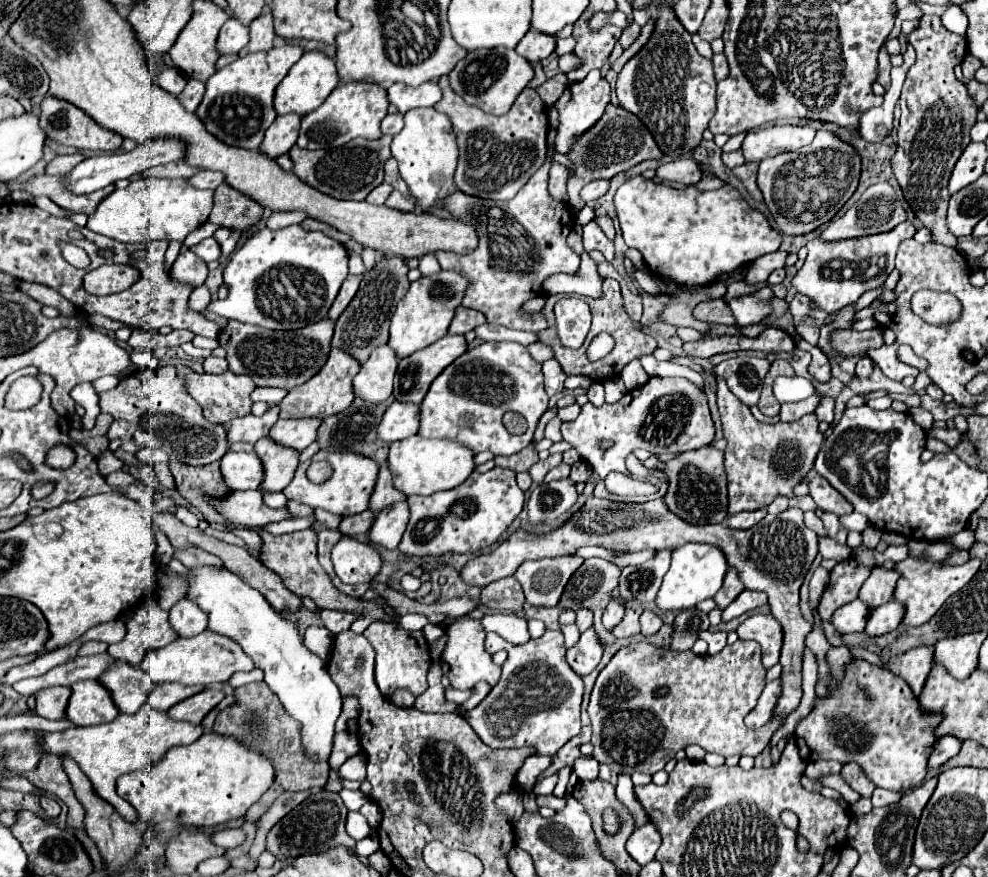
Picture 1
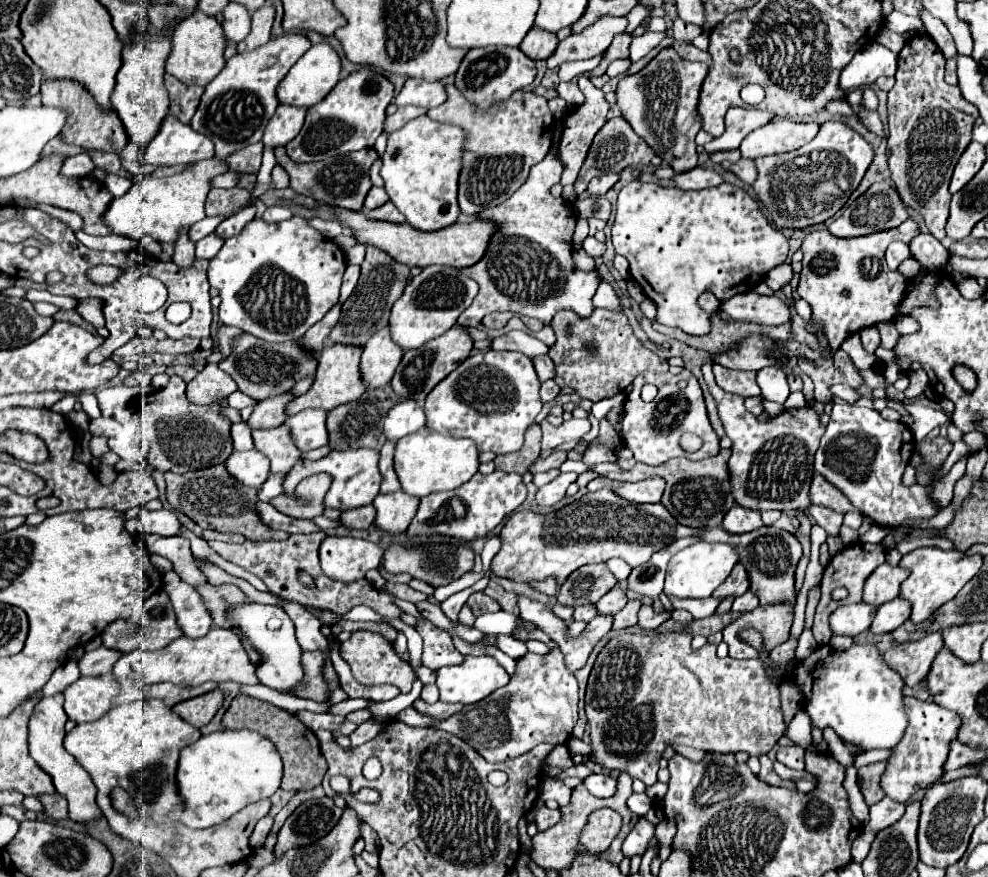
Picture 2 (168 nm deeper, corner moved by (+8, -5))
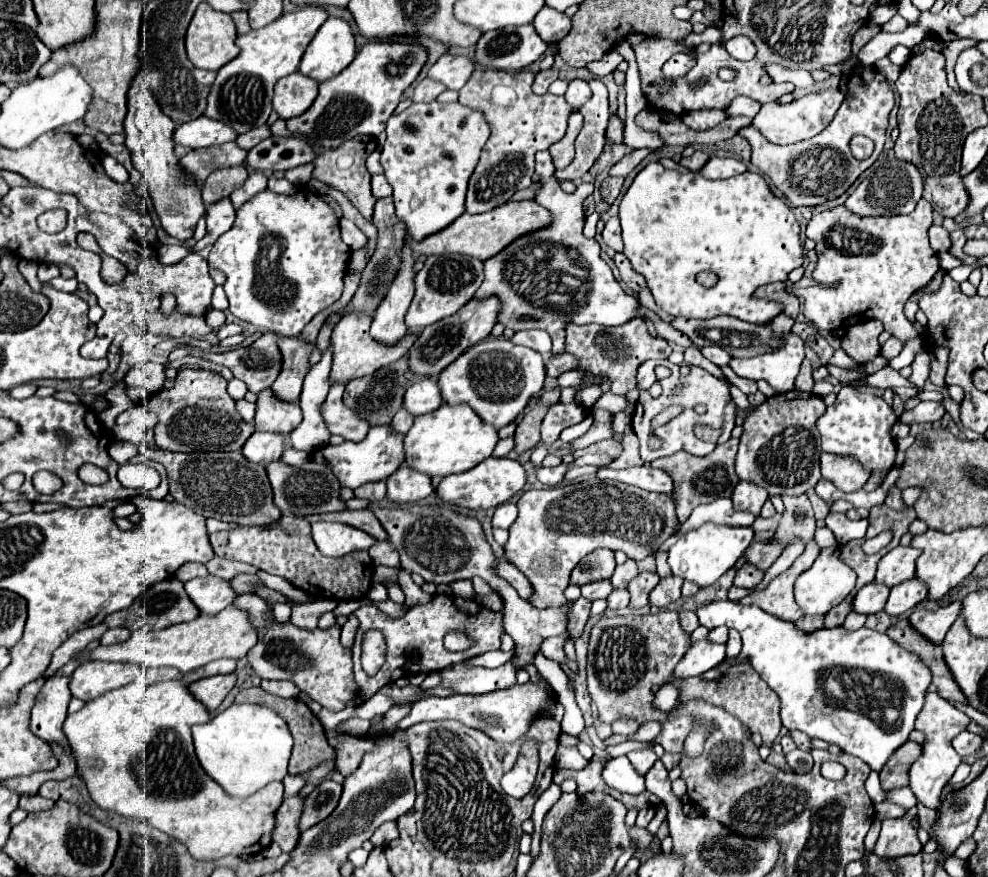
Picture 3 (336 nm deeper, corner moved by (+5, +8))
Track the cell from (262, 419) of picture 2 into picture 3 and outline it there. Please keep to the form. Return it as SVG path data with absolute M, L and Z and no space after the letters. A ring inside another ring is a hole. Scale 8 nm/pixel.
M299 337L279 339L277 347L281 351L281 373L273 383L275 395L287 401L299 401L305 373L309 371L309 353L311 345L305 345Z

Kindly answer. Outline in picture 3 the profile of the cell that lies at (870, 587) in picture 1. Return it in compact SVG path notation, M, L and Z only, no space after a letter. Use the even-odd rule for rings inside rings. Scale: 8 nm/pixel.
M895 547L881 561L877 569L877 583L885 583L887 587L895 587L907 579L915 577L915 559L921 555L915 547Z

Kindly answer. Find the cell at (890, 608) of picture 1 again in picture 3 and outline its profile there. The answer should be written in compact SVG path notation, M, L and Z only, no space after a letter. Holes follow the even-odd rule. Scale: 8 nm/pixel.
M909 579L891 589L889 601L885 605L885 611L889 615L903 615L905 611L913 609L927 597L927 585L919 579Z

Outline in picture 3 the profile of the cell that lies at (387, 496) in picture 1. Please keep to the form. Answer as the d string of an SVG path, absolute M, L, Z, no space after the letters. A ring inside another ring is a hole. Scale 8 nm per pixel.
M401 409L401 411L397 411L397 415L393 417L393 429L397 429L399 433L407 433L409 429L411 429L411 425L413 425L413 415L411 413L407 413L405 409Z

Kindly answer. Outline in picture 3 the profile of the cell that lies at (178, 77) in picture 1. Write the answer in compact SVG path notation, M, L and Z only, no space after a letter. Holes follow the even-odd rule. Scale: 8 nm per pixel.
M199 117L195 121L187 121L179 125L173 133L175 143L185 145L189 149L199 149L199 147L211 147L211 145L223 145L227 141L237 139L237 131L221 121L209 119L209 117Z

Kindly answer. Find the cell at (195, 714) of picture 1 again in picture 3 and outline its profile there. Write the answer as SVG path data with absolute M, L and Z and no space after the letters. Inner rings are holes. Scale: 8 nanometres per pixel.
M231 673L231 675L215 675L215 677L207 677L207 679L199 679L195 683L189 685L191 693L203 701L203 705L213 711L221 705L221 701L227 697L227 693L233 689L237 681L237 675Z

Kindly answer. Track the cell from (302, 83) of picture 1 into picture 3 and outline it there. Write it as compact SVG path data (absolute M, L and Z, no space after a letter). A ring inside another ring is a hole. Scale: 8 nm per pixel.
M329 17L309 43L299 73L309 75L319 83L327 81L341 73L355 59L355 53L357 47L351 25L345 19Z

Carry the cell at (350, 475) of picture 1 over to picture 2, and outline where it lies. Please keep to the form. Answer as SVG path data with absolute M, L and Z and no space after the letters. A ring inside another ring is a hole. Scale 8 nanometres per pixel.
M360 448L360 450L332 450L328 456L310 462L310 460L298 460L294 468L286 474L284 478L284 496L294 496L294 488L298 486L300 480L306 476L312 476L316 472L328 472L332 476L332 486L328 494L324 496L324 506L326 508L336 508L336 510L352 510L358 506L372 504L372 500L378 496L380 490L380 472L378 472L378 452Z

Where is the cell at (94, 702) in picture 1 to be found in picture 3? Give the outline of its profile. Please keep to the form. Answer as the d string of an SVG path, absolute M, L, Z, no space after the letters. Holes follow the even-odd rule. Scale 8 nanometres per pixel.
M89 661L79 665L71 675L71 693L81 701L91 701L105 691L127 685L139 675L139 667L133 663L103 663Z

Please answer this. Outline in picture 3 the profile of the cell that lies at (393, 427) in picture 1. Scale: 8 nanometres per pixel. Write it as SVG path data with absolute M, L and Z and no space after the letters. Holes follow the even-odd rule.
M427 377L413 383L403 397L403 409L411 411L415 417L431 413L443 405L443 397L435 379Z

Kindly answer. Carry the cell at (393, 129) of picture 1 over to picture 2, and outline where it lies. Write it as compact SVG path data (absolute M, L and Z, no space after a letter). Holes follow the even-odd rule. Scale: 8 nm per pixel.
M402 106L392 116L386 116L384 120L384 134L392 134L394 130L400 130L408 120L424 114L426 110L416 110L416 106Z

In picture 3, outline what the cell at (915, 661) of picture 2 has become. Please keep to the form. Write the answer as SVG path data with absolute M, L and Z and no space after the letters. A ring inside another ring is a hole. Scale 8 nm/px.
M955 601L947 607L939 607L935 611L929 611L929 609L915 609L909 617L911 625L927 635L929 641L933 643L941 643L945 633L949 631L949 627L953 625L953 621L961 615L961 601Z

